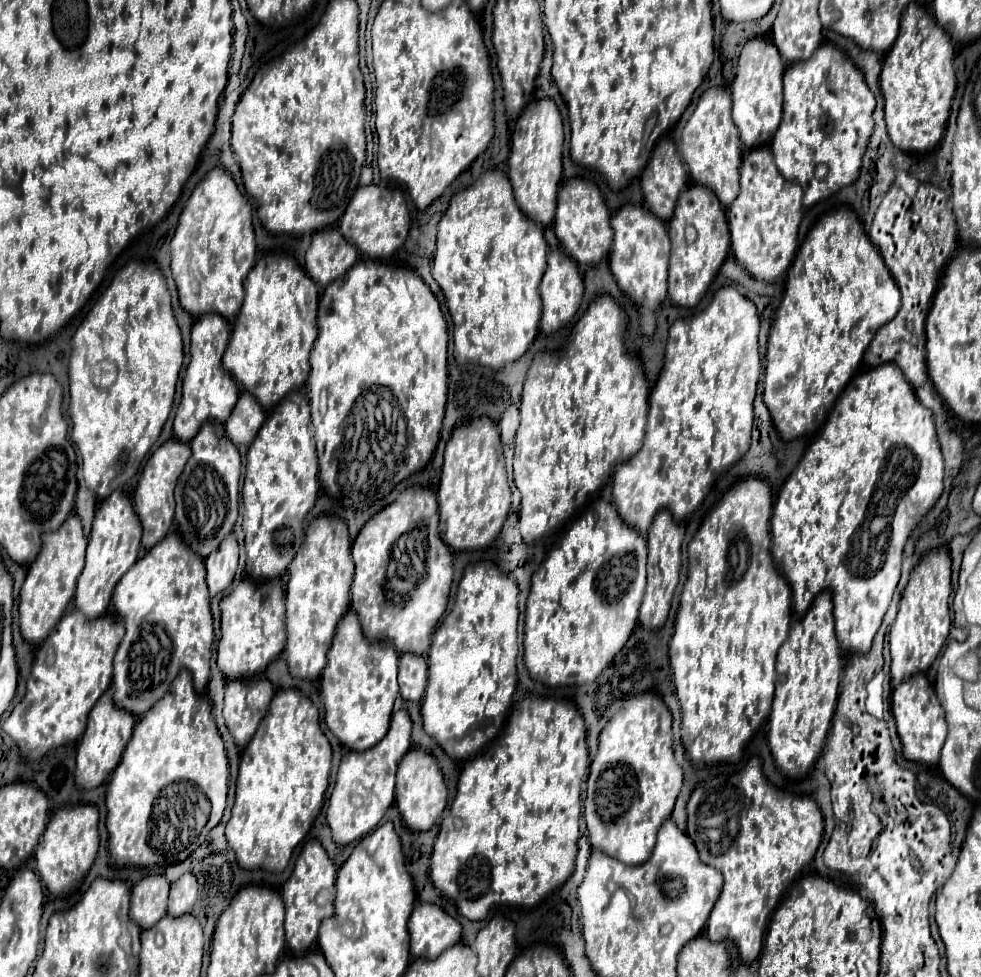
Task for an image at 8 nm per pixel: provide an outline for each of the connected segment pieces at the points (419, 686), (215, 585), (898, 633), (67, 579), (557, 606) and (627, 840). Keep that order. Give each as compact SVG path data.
M402 654L398 662L398 684L400 696L408 702L420 702L428 680L428 660L426 654Z
M230 534L216 552L212 552L206 560L206 570L208 570L208 588L210 596L220 594L226 590L236 574L238 568L238 542L236 536Z
M946 548L930 552L910 574L910 582L902 592L896 620L890 628L890 654L892 654L892 684L900 684L908 676L926 672L940 654L950 632L950 554Z
M72 514L56 532L44 536L44 548L40 550L40 556L28 566L28 576L20 590L20 632L28 644L42 644L46 636L54 630L56 622L60 622L60 618L64 616L74 596L78 576L84 568L86 542L88 540L82 532L82 524L76 514Z
M614 504L588 506L578 522L572 522L564 538L550 550L532 578L524 626L524 664L530 676L546 686L582 686L594 682L634 632L644 590L646 538L632 532L632 528L620 520Z
M646 692L644 696L634 696L606 724L604 732L600 734L598 754L590 764L588 790L584 802L584 822L592 848L612 858L618 858L620 862L630 866L644 864L644 860L648 860L648 856L652 854L658 828L672 814L680 786L682 786L682 768L674 760L672 716L668 706L660 696L652 692Z

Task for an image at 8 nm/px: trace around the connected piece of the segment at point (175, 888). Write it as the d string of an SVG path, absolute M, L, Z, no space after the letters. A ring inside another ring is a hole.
M186 872L178 882L170 886L170 900L168 900L168 916L178 918L192 910L198 898L198 882L192 872Z

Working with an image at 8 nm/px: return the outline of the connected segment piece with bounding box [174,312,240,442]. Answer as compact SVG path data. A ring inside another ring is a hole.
M216 312L208 316L200 316L192 326L190 364L186 366L186 372L184 372L182 400L174 418L174 436L180 442L190 442L206 420L226 422L232 408L236 406L236 400L240 396L238 386L228 374L224 374L224 368L220 364L228 338L230 338L228 322L222 316L216 316Z

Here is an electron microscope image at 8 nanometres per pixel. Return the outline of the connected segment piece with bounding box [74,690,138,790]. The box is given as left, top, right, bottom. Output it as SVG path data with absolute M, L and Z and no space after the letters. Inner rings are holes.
M106 690L104 696L98 700L98 704L92 708L90 716L88 716L88 728L78 744L78 754L76 754L76 772L74 772L74 778L76 778L76 784L84 790L92 790L92 788L98 788L102 786L110 774L114 772L114 768L118 766L120 762L120 756L134 732L134 726L136 726L136 716L132 712L124 712L124 710L118 710L114 706L114 700L112 700L112 690Z

